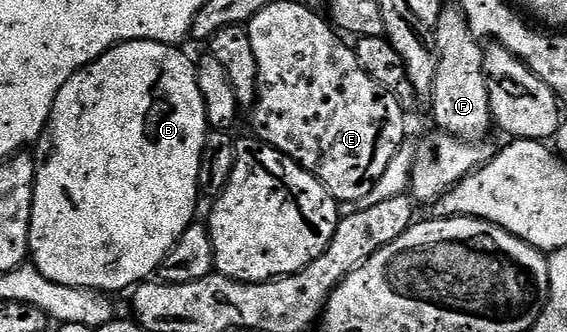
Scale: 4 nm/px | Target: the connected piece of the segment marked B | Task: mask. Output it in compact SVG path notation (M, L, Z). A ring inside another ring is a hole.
M136 39L130 43L118 43L107 53L103 53L95 61L91 61L83 69L79 69L67 81L67 85L63 85L63 89L59 89L59 93L55 97L55 101L51 105L51 113L47 125L43 129L41 138L35 144L35 158L37 160L37 180L35 181L35 197L33 198L33 212L31 213L31 229L29 230L29 254L31 262L39 269L39 273L43 273L43 277L47 277L51 281L55 281L59 285L71 285L72 287L90 287L96 291L106 293L114 293L113 291L125 291L136 288L138 285L146 282L150 278L149 275L158 270L161 262L167 257L167 253L171 253L171 249L179 241L179 237L183 237L183 233L189 226L195 222L193 215L197 211L197 199L199 200L199 161L203 157L203 149L205 148L205 139L209 136L209 122L207 121L207 113L203 105L203 93L199 93L199 85L197 84L197 68L187 56L181 52L182 48L177 45L168 43L156 43L155 41L147 41L146 39Z

